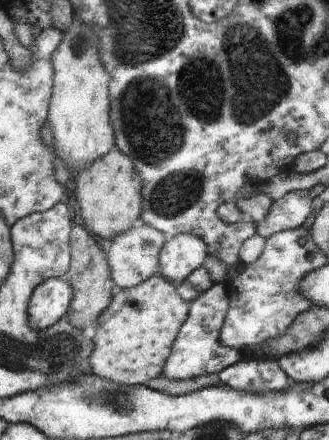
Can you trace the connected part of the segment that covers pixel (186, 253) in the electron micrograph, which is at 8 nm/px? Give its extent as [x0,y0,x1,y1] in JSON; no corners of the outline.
[158,233,207,284]

